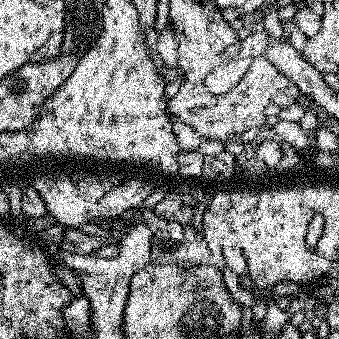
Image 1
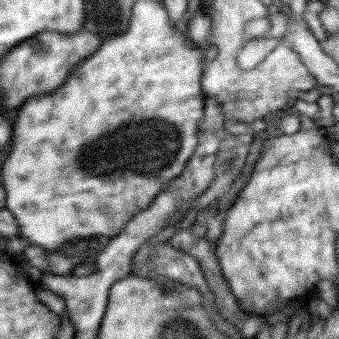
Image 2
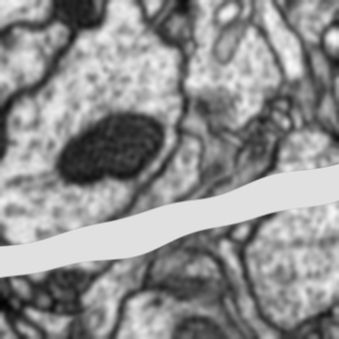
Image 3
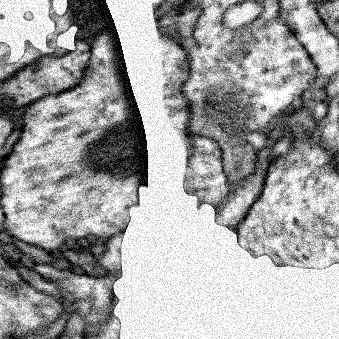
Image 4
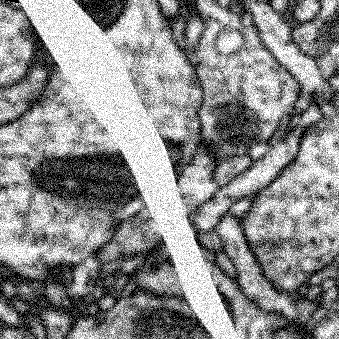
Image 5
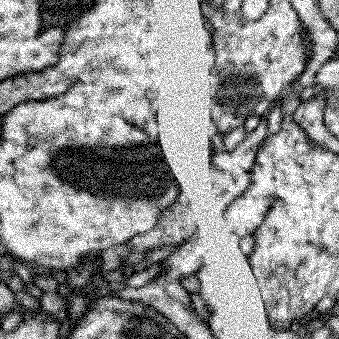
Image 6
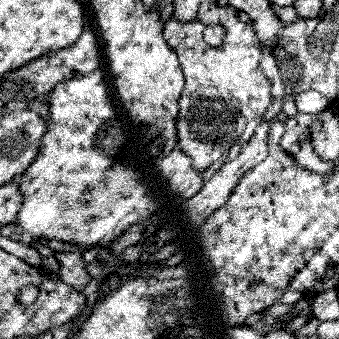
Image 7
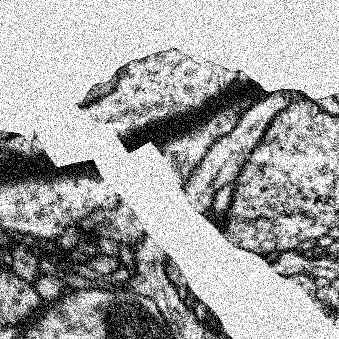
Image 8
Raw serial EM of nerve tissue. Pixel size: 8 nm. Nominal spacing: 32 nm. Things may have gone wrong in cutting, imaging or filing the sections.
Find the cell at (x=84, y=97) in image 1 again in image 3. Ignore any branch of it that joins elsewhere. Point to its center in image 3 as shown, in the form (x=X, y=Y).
(x=66, y=167)

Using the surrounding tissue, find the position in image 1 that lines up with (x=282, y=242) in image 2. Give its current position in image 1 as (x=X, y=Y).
(x=261, y=219)

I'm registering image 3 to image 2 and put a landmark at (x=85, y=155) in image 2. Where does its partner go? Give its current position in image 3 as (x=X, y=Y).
(x=69, y=159)

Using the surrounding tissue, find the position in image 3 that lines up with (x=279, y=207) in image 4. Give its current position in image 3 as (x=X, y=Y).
(x=313, y=214)

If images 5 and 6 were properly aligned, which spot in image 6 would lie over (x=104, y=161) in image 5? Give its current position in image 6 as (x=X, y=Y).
(x=136, y=154)

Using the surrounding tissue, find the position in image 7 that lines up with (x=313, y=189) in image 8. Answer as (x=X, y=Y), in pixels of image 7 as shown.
(x=268, y=246)

